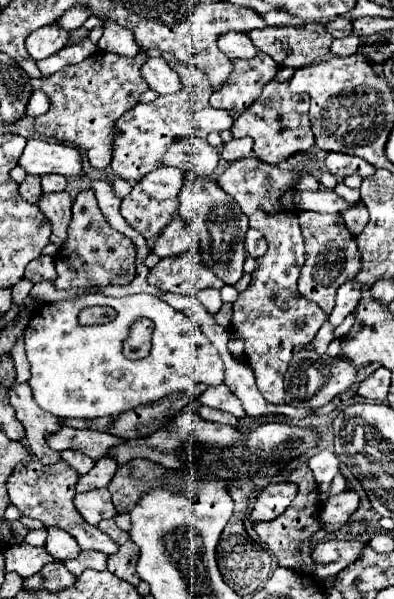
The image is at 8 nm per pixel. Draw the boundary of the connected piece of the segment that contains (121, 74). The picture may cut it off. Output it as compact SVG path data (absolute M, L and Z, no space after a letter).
M102 52L88 56L80 64L66 66L48 78L28 80L32 90L42 90L50 98L50 110L34 120L34 128L46 138L58 138L60 142L86 148L90 166L104 170L110 164L114 122L130 110L138 102L138 96L148 88L144 80L140 80L140 66L144 64L144 58L144 52L136 58Z

